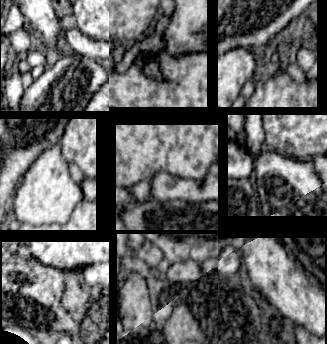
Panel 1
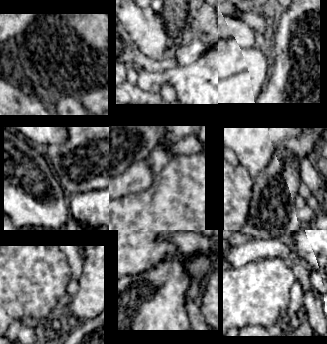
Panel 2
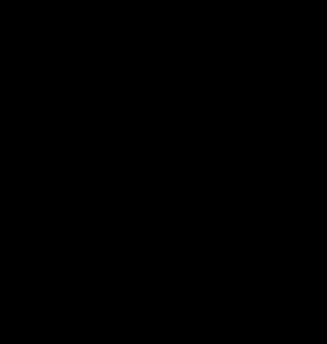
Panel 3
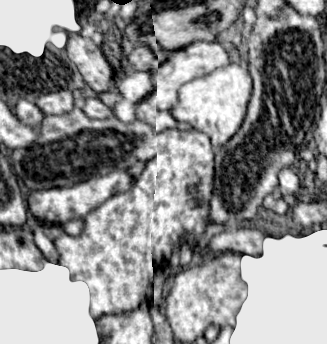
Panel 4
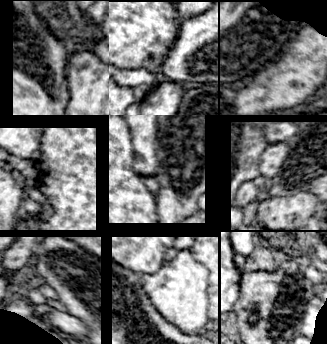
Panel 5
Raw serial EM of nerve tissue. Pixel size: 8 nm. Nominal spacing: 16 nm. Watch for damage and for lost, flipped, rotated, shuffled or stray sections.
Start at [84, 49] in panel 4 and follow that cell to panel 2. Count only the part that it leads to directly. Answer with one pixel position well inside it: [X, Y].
[147, 28]

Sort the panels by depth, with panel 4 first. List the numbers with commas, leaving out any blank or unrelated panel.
4, 5, 1, 2

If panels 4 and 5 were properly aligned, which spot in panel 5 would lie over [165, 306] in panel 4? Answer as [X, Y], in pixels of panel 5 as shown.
[4, 167]

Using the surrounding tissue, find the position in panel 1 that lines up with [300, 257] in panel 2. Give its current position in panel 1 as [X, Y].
[62, 22]

